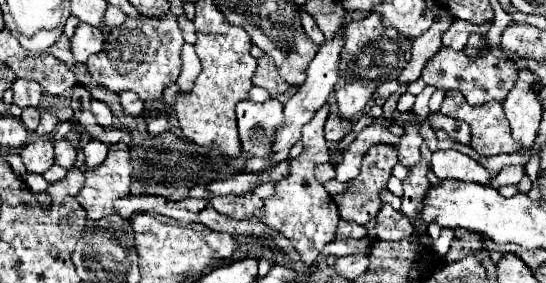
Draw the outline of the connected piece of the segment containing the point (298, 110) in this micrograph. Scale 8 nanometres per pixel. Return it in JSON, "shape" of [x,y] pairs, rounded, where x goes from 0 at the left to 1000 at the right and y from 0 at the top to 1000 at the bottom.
{"shape":[[[619,110],[615,131],[604,145],[604,152],[593,152],[586,159],[579,201],[571,208],[568,237],[564,237],[564,279],[560,293],[535,336],[535,350],[520,371],[520,442],[509,456],[505,470],[505,498],[502,498],[502,519],[498,519],[498,541],[502,541],[502,569],[513,576],[513,569],[524,569],[527,562],[527,534],[531,519],[549,491],[549,463],[553,449],[575,413],[575,399],[597,371],[604,329],[612,322],[612,300],[619,286],[619,216],[623,216],[623,187],[626,187],[626,117]]]}

